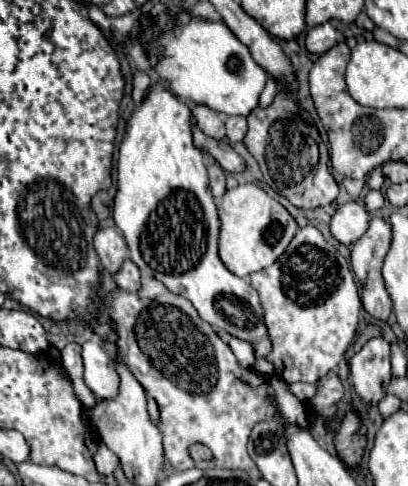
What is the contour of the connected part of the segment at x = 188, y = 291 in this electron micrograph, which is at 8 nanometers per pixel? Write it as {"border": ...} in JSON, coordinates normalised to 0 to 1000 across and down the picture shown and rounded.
{"border":[[[370,175],[350,208],[316,241],[301,290],[292,298],[287,356],[292,381],[282,401],[277,447],[292,475],[306,484],[321,537],[331,537],[350,566],[380,570],[424,603],[463,615],[498,652],[498,660],[556,681],[581,698],[615,706],[625,722],[625,763],[659,780],[669,772],[669,747],[654,739],[654,730],[664,726],[664,698],[645,656],[635,607],[610,578],[571,566],[537,533],[532,492],[542,455],[512,389],[498,311],[473,298],[468,224],[400,175]]]}

